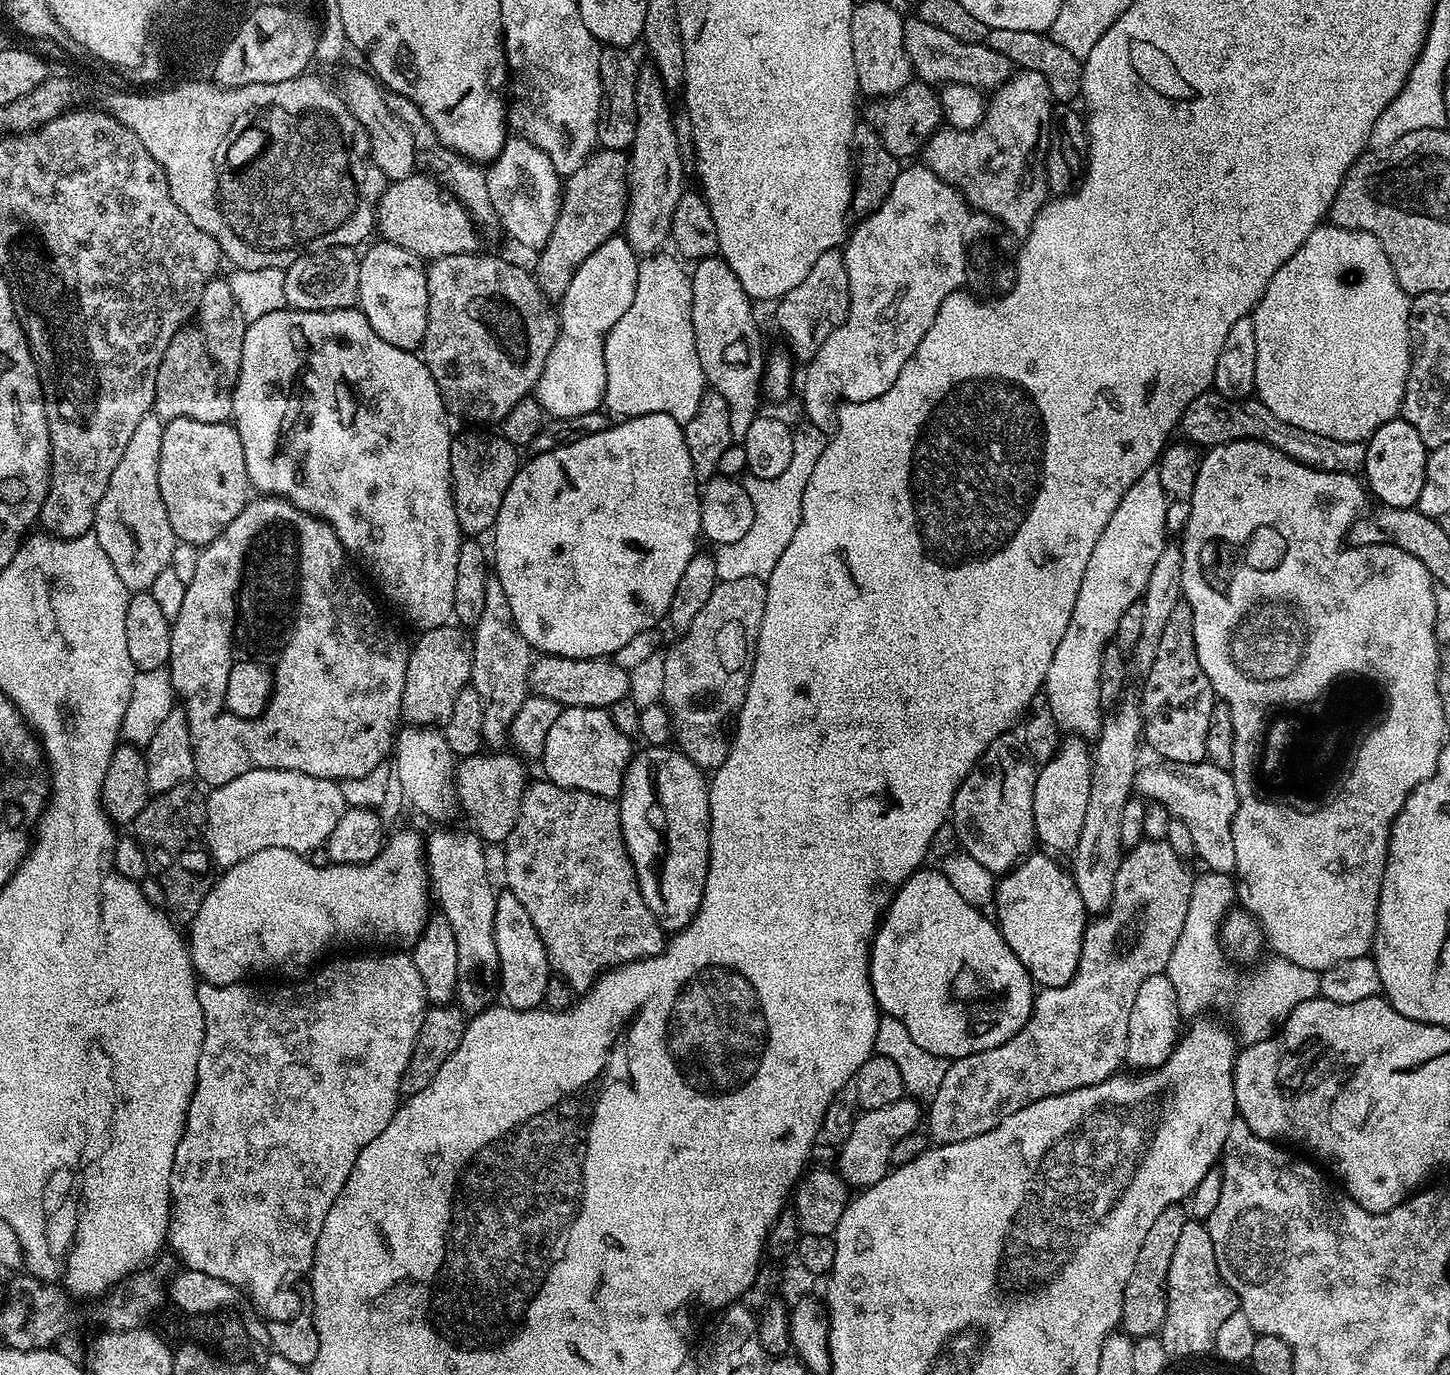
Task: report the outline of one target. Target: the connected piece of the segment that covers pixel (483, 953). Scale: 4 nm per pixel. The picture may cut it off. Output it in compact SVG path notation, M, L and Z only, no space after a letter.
M448 826L437 827L437 832L427 833L426 863L430 892L440 899L439 911L454 930L458 946L458 982L455 1003L466 1014L484 1012L493 1007L498 996L500 963L498 946L494 942L494 910L497 889L492 889L488 877L488 860L484 857L486 845L475 831L451 832Z

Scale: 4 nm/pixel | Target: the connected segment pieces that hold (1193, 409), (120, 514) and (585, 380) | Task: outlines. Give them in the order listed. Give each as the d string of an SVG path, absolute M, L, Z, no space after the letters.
M1215 390L1202 393L1182 414L1178 432L1187 443L1203 446L1205 449L1216 448L1220 444L1229 444L1239 440L1257 440L1266 446L1274 446L1274 450L1282 450L1294 462L1302 462L1302 466L1310 466L1314 470L1326 470L1330 474L1363 473L1366 462L1366 447L1361 442L1342 442L1338 438L1326 438L1326 434L1313 434L1310 430L1302 430L1298 426L1290 426L1290 422L1282 422L1274 418L1274 413L1266 410L1264 403L1255 398L1228 400Z
M148 412L126 446L126 454L118 462L114 474L110 474L110 486L98 502L94 534L106 550L106 558L114 562L118 578L122 578L129 593L147 592L154 586L154 578L169 568L171 555L178 543L170 518L166 518L166 506L162 502L162 490L158 490L158 458L162 454L162 434L165 421Z
M617 234L612 236L606 242L602 242L602 246L598 246L598 250L594 250L594 254L590 254L590 258L586 258L582 269L582 280L584 276L584 296L569 295L567 298L559 301L558 319L560 321L560 332L556 336L554 346L550 350L550 358L546 358L546 366L542 370L542 374L538 378L534 389L534 395L537 402L544 407L545 413L549 417L561 420L562 418L574 418L578 414L590 414L597 411L604 404L604 395L606 394L606 362L604 361L604 338L608 335L608 331L614 326L614 322L618 322L618 318L622 318L622 314L626 314L626 310L630 310L630 302L634 302L634 290L638 282L638 254L628 244L627 239L623 235Z

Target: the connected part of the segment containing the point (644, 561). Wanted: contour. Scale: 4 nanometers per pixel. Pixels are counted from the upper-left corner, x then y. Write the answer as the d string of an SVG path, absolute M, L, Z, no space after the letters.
M666 414L634 416L621 419L616 423L613 423L606 430L602 430L602 434L590 434L590 438L578 438L578 442L570 442L566 446L558 446L549 452L535 453L531 457L533 460L529 464L524 462L519 465L516 477L510 482L509 489L506 490L506 494L502 498L501 509L498 510L496 525L494 527L496 541L492 544L493 549L491 548L491 551L494 553L494 576L495 579L502 582L502 590L506 590L506 602L510 602L510 610L514 614L516 629L522 634L522 638L526 638L528 645L537 653L547 654L549 656L565 656L566 658L615 657L616 652L622 650L622 646L626 646L626 642L630 642L630 638L634 638L634 634L642 634L642 630L656 628L659 625L659 620L661 623L667 617L670 598L674 598L674 590L678 590L678 581L682 579L682 573L686 571L686 562L690 562L690 558L695 556L698 551L696 539L699 541L702 536L700 531L700 494L698 491L698 483L694 476L694 470L692 469L692 463L690 462L690 450L686 450L686 438L684 437L682 425Z

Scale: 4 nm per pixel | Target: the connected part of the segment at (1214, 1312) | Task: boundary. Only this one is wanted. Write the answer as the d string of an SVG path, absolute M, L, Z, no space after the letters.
M1190 1218L1186 1226L1182 1226L1178 1243L1174 1246L1174 1258L1170 1261L1166 1291L1166 1316L1158 1335L1169 1357L1211 1353L1218 1329L1222 1327L1222 1322L1226 1322L1226 1318L1230 1318L1230 1314L1238 1311L1238 1301L1234 1290L1230 1290L1218 1270L1214 1242L1210 1242L1207 1223Z

